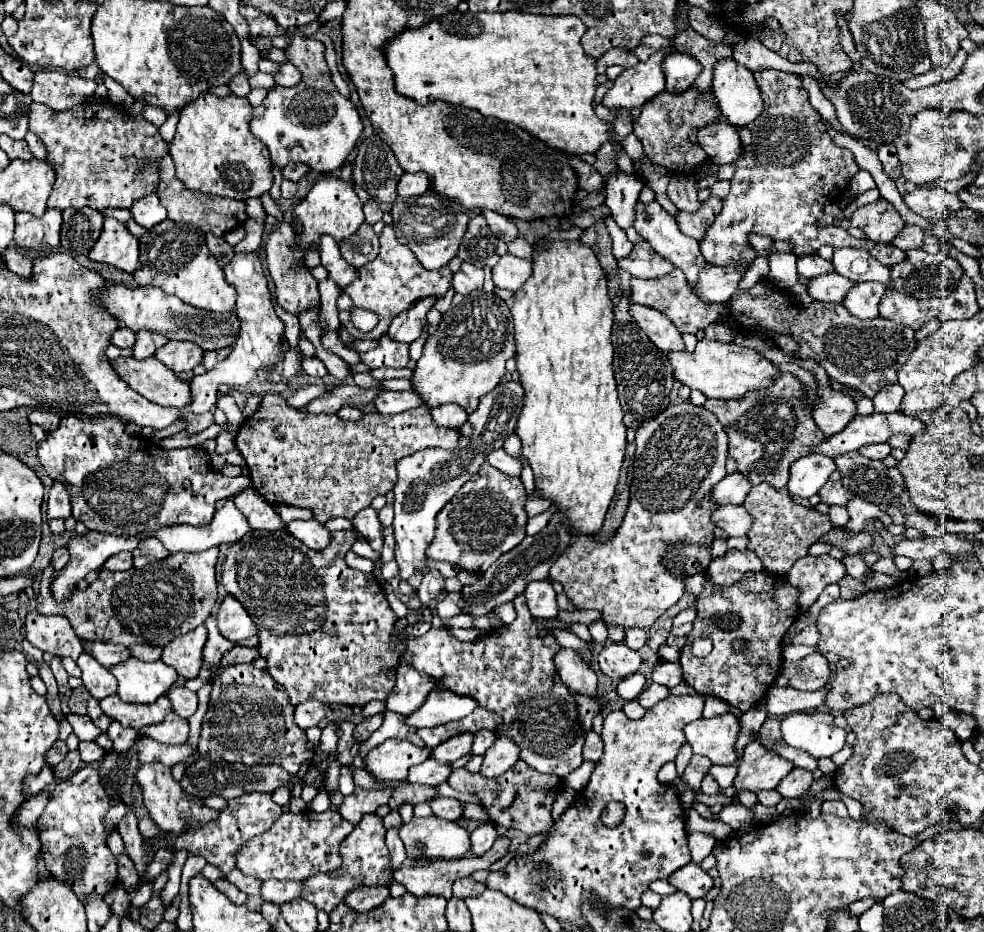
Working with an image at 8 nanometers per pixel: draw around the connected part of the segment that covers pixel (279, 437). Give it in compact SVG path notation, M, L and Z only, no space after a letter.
M279 394L263 396L261 408L243 422L235 446L247 462L251 484L269 504L289 504L307 508L313 512L313 520L327 522L329 518L347 518L351 520L359 510L367 508L375 496L391 492L397 484L395 464L403 456L415 454L425 448L459 448L459 430L437 426L431 418L427 406L419 406L395 416L383 416L379 412L369 412L357 422L339 420L337 414L305 414L285 404L285 398Z

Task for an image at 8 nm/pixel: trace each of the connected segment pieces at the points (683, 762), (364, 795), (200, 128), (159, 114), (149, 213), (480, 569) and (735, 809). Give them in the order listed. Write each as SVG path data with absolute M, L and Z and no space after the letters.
M685 744L681 750L683 750L683 752L679 752L679 756L677 756L677 760L675 760L675 766L677 766L677 774L679 774L679 776L683 774L685 766L689 764L689 760L691 760L691 756L693 756L693 752L691 752L691 748L689 748L687 744Z
M355 788L355 792L351 796L345 796L341 806L339 806L339 814L351 822L357 824L365 814L373 814L379 806L387 804L391 798L391 788L387 790L361 790Z
M205 92L197 100L185 104L181 114L179 114L175 138L169 144L169 154L173 156L173 162L175 162L175 168L177 168L177 178L189 190L199 190L199 192L205 192L205 194L233 198L233 200L259 198L265 192L269 192L271 186L273 186L271 160L269 160L269 152L263 146L263 142L257 140L249 130L251 116L253 116L253 108L251 108L249 100L233 96L233 94L227 96L227 98L219 98L211 92Z
M146 106L143 116L157 127L160 127L167 119L165 111L157 106Z
M157 194L135 200L135 204L129 208L129 212L131 212L133 220L143 228L151 228L167 218L167 210L159 204Z
M483 464L479 474L445 504L437 516L433 542L427 546L427 556L443 560L469 572L483 574L501 554L513 550L525 538L525 500L527 492L519 478L509 478L491 464Z
M729 804L723 808L723 812L719 814L719 820L729 824L733 828L733 832L749 832L755 824L753 824L753 812L749 808L745 808L743 804Z

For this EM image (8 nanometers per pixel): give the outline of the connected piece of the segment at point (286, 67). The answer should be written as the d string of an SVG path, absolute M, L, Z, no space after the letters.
M281 64L281 70L275 74L275 82L279 86L295 86L301 80L301 72L293 64Z

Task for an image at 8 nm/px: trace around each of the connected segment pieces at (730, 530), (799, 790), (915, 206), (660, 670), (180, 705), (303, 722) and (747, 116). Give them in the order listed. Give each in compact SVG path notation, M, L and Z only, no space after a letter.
M719 506L713 512L713 524L725 530L727 536L745 536L753 518L743 506Z
M793 768L793 772L789 772L789 776L781 780L781 784L777 786L777 792L783 798L799 798L809 790L811 784L813 784L813 774L809 770Z
M931 188L931 190L913 190L903 196L905 206L923 216L925 220L941 220L945 218L945 212L961 210L965 204L959 200L959 196L949 194L945 188Z
M659 662L651 674L651 680L657 684L663 684L663 686L677 686L683 682L681 668L677 662L675 664L673 662Z
M173 686L169 692L167 692L171 704L173 704L173 712L177 712L179 716L183 718L189 718L195 714L197 710L197 694L183 688L183 686Z
M309 700L309 702L295 706L295 724L301 730L307 730L307 728L317 726L329 714L331 714L331 708L327 704L319 704L317 700Z
M723 58L715 64L713 94L721 114L733 126L749 124L763 112L763 98L753 80L753 72L733 58Z

